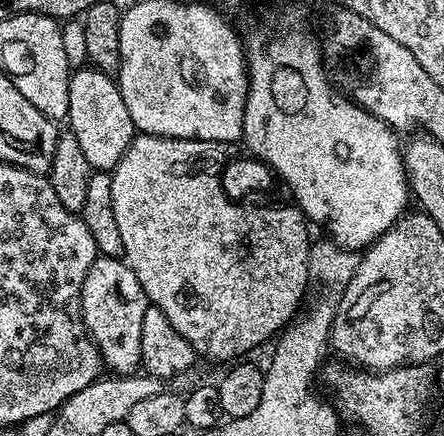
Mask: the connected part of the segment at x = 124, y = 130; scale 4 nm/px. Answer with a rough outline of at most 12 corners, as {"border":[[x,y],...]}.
{"border":[[75,67],[68,130],[110,172],[135,138],[118,81]]}

